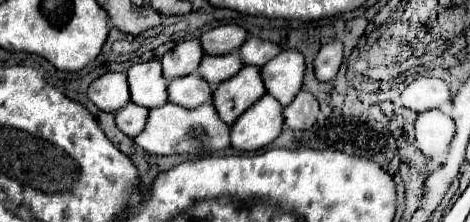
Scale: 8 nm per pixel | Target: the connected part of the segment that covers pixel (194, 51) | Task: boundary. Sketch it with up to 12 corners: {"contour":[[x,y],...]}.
{"contour":[[183,41],[161,57],[163,77],[195,73],[203,49]]}

